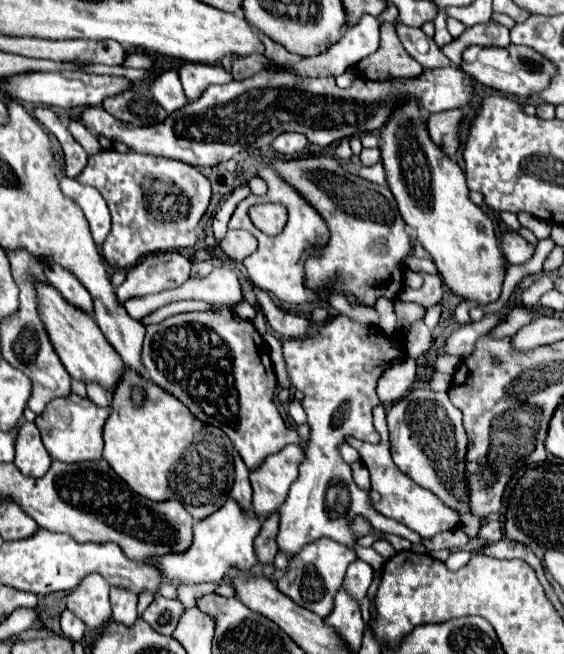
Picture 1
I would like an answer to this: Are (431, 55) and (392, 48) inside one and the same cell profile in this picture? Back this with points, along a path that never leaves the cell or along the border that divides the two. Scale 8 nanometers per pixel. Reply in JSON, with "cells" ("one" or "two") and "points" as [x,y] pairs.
{"cells":"two","points":[[395,26],[396,33],[398,34],[398,37],[400,38],[400,41],[402,42],[404,49],[406,49],[406,51],[423,67],[423,69]]}

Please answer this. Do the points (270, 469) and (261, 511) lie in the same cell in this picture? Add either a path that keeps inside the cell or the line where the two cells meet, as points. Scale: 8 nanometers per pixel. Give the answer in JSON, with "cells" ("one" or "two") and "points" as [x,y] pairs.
{"cells":"one","points":[[263,490]]}

